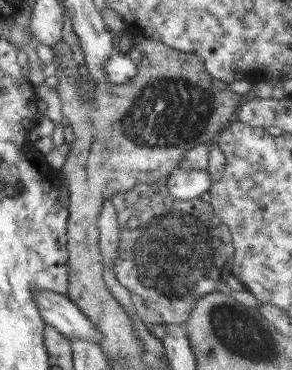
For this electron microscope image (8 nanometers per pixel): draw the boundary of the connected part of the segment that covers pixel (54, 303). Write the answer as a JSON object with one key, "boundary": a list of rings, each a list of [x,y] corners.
{"boundary":[[[41,290],[33,292],[33,299],[45,324],[53,326],[70,339],[78,337],[99,344],[101,336],[95,324],[67,295]]]}

